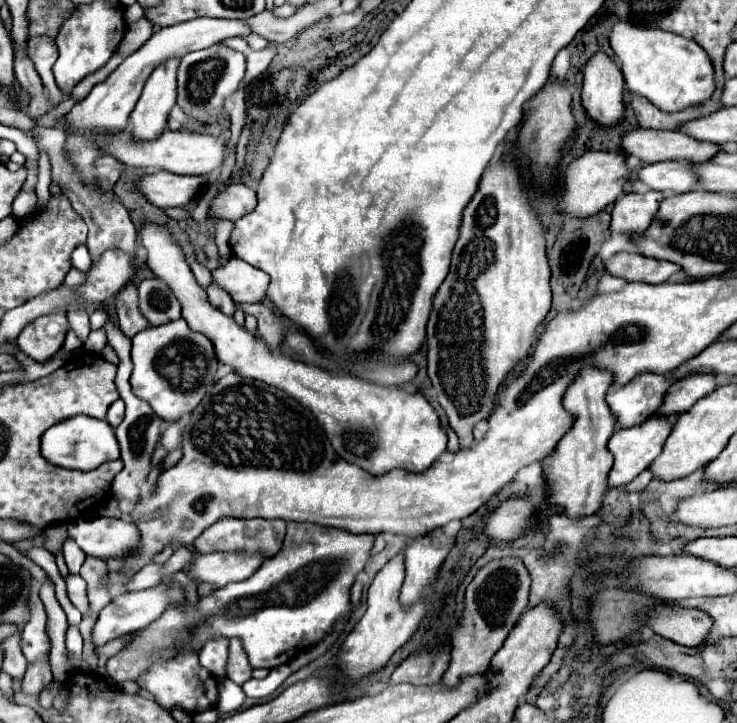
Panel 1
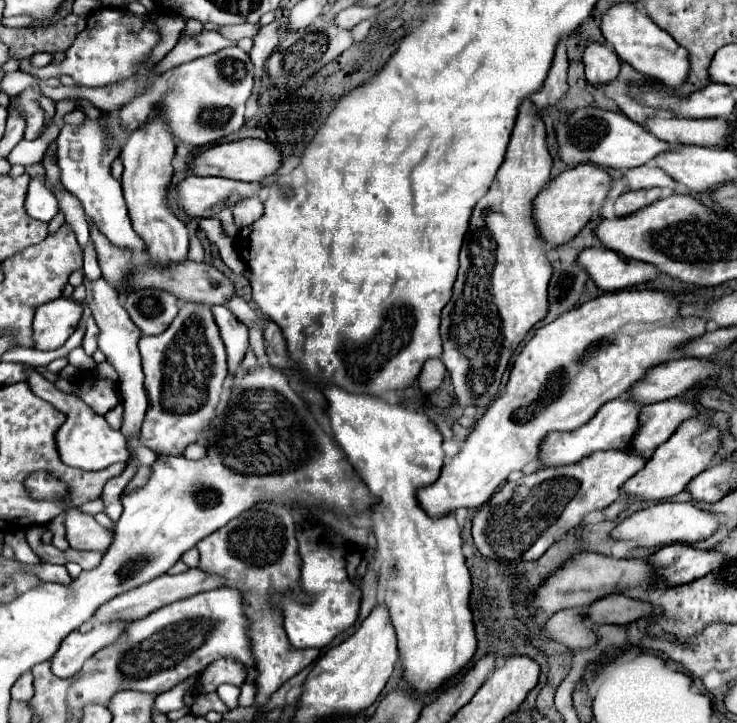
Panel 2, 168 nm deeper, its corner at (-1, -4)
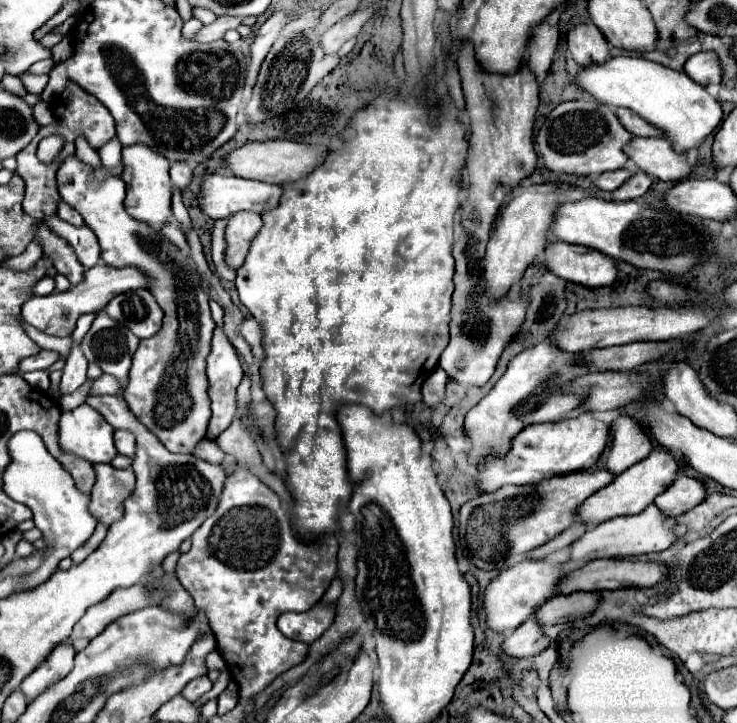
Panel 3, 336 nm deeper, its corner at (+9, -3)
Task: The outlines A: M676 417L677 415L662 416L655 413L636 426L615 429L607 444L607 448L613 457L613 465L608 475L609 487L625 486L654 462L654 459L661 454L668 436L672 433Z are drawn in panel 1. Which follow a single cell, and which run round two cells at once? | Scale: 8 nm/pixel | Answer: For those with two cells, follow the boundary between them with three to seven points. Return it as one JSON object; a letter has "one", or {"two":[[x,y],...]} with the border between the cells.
{"A":"one"}

